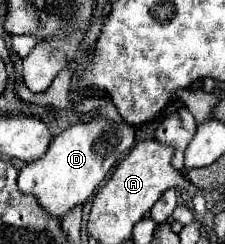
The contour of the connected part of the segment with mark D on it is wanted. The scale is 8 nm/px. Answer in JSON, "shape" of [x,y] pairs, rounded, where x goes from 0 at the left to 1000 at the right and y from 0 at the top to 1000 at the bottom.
{"shape":[[[431,488],[404,504],[333,504],[262,545],[200,643],[120,668],[84,701],[84,775],[164,807],[173,840],[227,873],[227,889],[280,889],[324,848],[369,840],[502,676],[600,594],[600,537],[573,504],[511,512],[476,488]]]}

